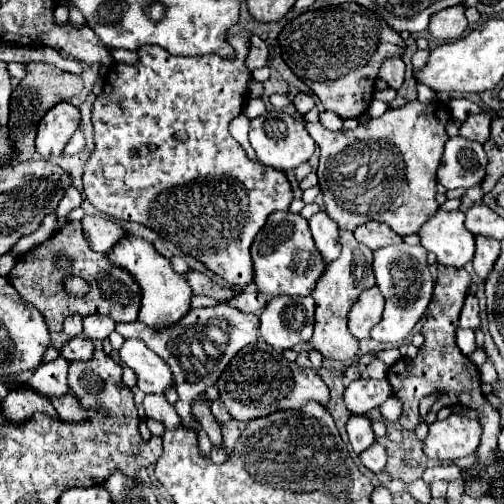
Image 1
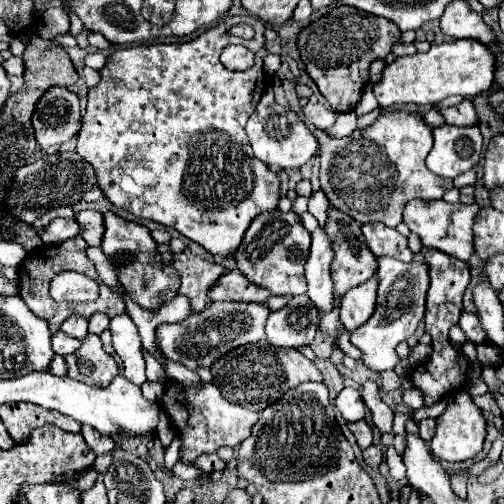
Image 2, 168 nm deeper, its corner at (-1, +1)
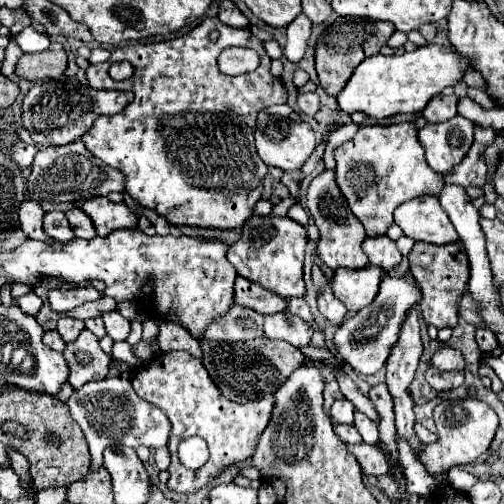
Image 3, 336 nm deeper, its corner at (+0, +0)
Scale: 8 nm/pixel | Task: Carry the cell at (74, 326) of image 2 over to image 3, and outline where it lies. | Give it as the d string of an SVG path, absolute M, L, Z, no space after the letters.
M63 317L63 319L57 323L57 331L59 331L59 333L61 333L61 337L65 339L65 343L75 341L75 339L77 339L77 335L79 335L83 329L85 329L85 325L83 325L83 321L79 321L79 319Z

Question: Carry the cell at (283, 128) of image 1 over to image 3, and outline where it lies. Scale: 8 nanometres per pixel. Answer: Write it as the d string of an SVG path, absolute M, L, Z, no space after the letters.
M273 105L259 113L255 143L257 143L257 153L263 159L263 163L279 167L283 171L299 171L317 147L317 139L311 125L303 121L303 117L289 105Z

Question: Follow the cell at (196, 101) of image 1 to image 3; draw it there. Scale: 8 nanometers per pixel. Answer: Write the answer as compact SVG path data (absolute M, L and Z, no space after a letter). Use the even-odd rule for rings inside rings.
M207 17L203 23L199 23L195 29L191 29L187 35L183 37L177 37L173 41L163 41L163 43L135 43L135 45L125 45L125 47L117 47L109 61L105 63L95 63L95 65L89 65L87 67L87 79L89 79L89 85L95 87L95 89L117 89L117 91L131 91L135 95L135 99L117 115L101 115L95 125L83 135L83 143L85 147L95 155L99 157L103 163L111 165L111 167L117 167L119 171L123 171L125 175L125 181L127 181L127 193L141 205L141 207L147 207L147 209L155 209L159 215L163 215L171 225L191 225L191 227L221 227L221 229L235 229L235 227L241 227L251 215L253 215L253 207L255 203L261 199L261 189L263 189L263 177L267 175L267 165L261 161L261 157L257 155L257 149L255 149L255 141L253 141L253 133L255 133L255 123L257 123L257 113L265 107L271 107L271 105L277 105L277 103L287 103L287 89L285 85L281 83L279 77L273 77L271 71L269 71L269 65L271 65L271 59L269 55L265 53L263 49L263 43L251 35L249 29L233 29L233 27L227 27L223 25L217 17ZM213 31L219 31L219 39L217 41L211 41L209 39L209 33ZM231 45L243 45L243 47L249 47L253 51L259 53L261 57L261 65L251 71L251 73L245 73L245 75L225 75L217 69L217 57L219 53L225 49L225 47L231 47ZM119 61L129 61L133 67L135 67L135 75L127 81L113 81L109 77L109 65L111 63L119 63Z

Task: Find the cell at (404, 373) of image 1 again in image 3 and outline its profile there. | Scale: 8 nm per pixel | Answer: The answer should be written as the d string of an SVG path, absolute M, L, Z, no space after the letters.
M419 241L409 253L409 265L413 279L421 289L419 313L425 323L435 327L455 327L459 319L457 305L461 295L467 291L469 279L469 259L461 241L455 241L453 245L425 245Z

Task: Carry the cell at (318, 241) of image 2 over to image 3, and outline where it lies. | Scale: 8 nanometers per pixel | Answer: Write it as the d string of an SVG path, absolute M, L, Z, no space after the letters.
M325 287L323 293L317 297L317 305L319 305L321 315L323 315L325 319L329 319L331 323L341 325L341 323L345 321L345 313L347 313L347 309L345 309L345 305L331 293L329 287Z

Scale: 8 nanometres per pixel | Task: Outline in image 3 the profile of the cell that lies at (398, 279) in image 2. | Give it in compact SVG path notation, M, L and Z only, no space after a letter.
M385 275L375 301L371 305L367 305L365 309L361 309L359 313L355 313L355 317L347 319L335 331L335 337L333 337L335 351L357 373L363 373L363 375L377 373L385 365L385 361L391 353L391 347L397 341L399 329L401 329L401 323L405 321L407 311L411 307L415 307L419 303L419 299L421 299L421 291L417 289L417 285L413 281Z

